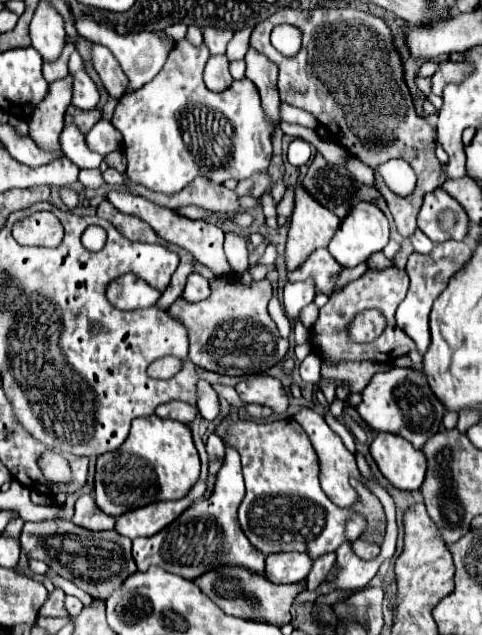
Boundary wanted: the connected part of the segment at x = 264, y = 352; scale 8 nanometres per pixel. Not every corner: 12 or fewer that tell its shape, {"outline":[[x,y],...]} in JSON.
{"outline":[[268,280],[212,282],[168,314],[188,358],[226,376],[264,374],[288,340],[268,314]]}

